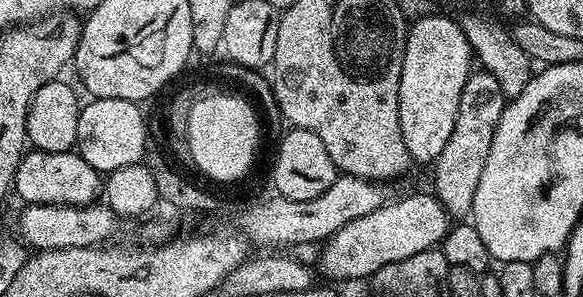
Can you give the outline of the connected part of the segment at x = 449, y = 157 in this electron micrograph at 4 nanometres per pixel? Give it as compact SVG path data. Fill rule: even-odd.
M480 68L468 75L462 96L458 100L458 116L454 120L454 132L446 140L446 148L437 156L431 189L442 204L449 219L464 220L471 215L474 192L478 192L478 180L482 177L482 167L486 156L490 156L490 140L494 138L494 128L502 116L506 99L500 91L498 80Z

